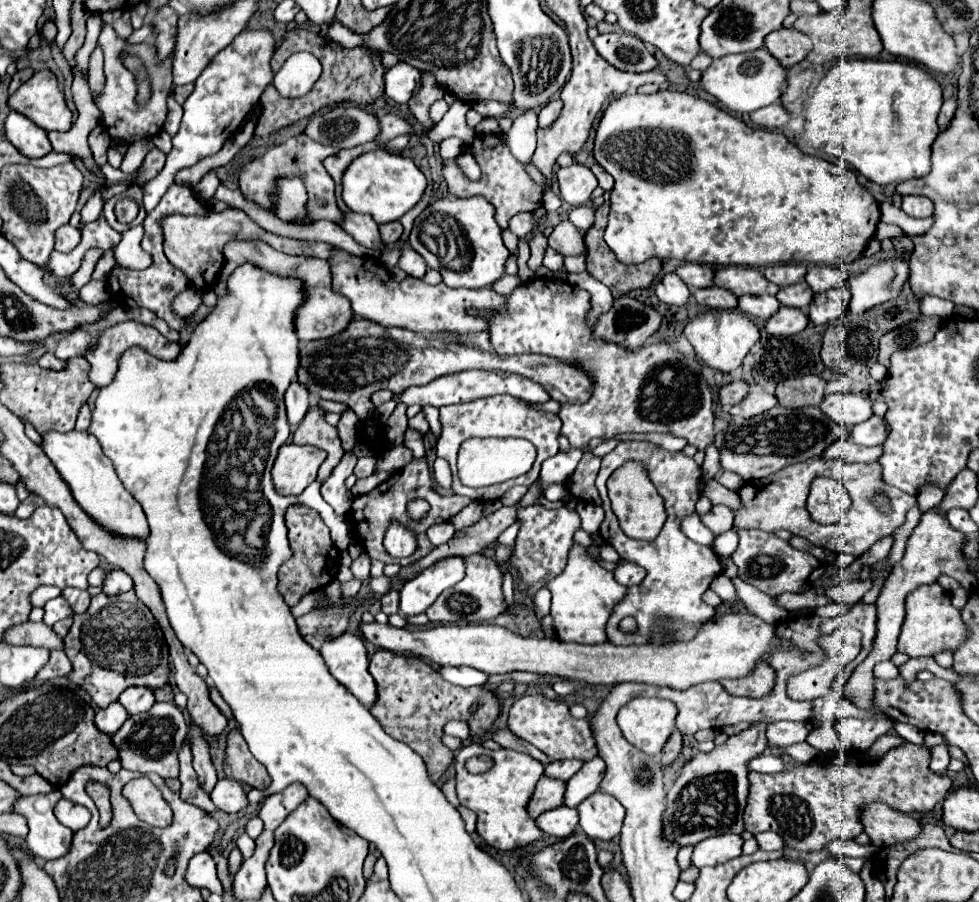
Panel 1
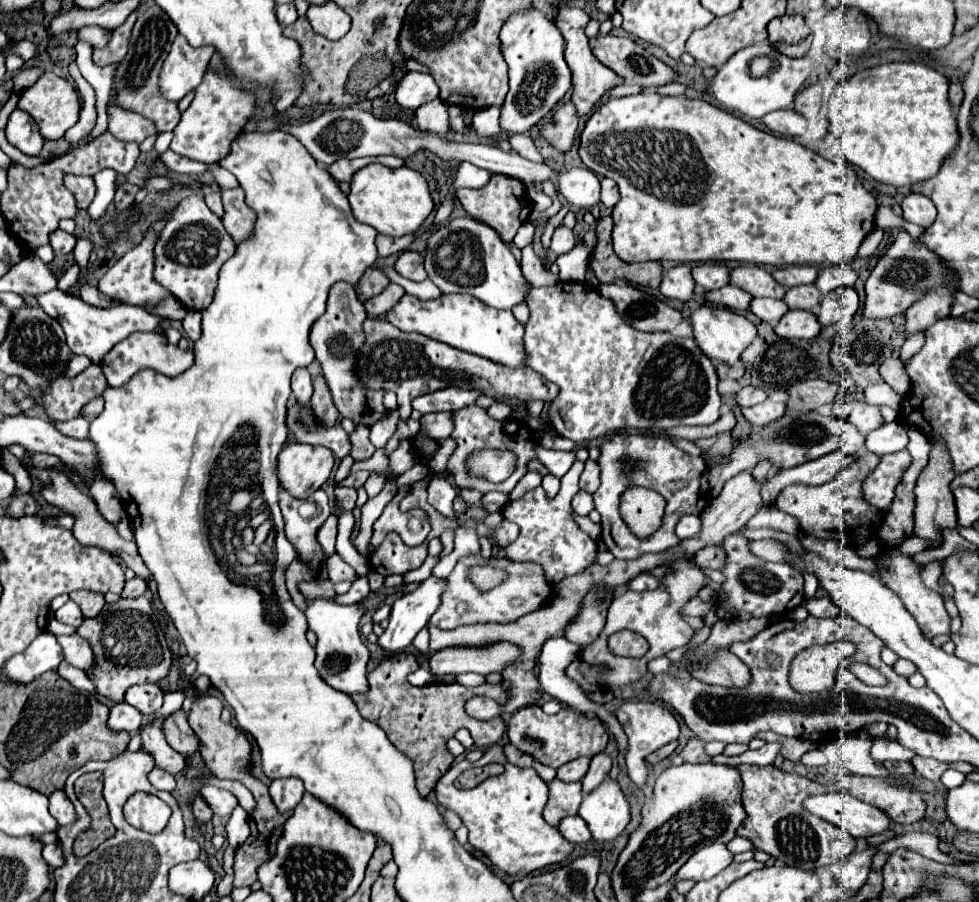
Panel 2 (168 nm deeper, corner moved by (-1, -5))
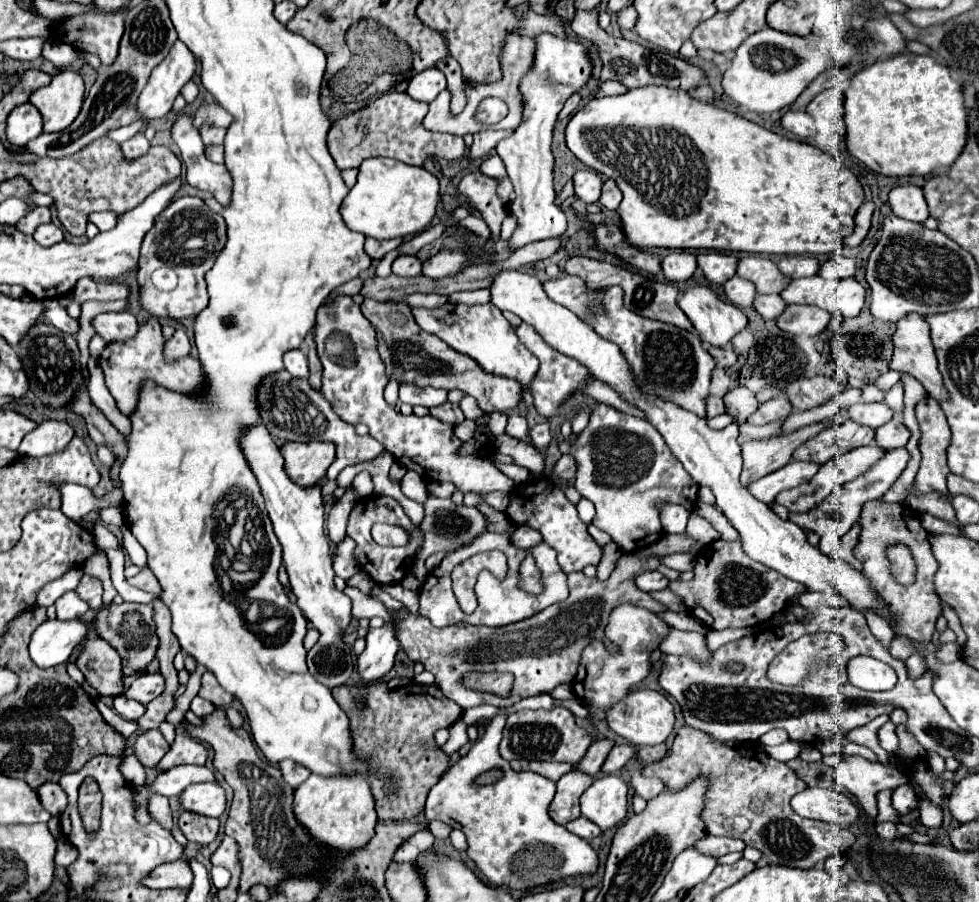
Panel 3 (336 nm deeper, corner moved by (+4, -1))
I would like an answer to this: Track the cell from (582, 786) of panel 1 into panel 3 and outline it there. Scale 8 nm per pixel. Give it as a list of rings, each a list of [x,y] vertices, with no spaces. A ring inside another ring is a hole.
[[[628,743],[614,745],[614,747],[612,747],[612,751],[608,753],[608,757],[606,757],[606,761],[604,761],[604,765],[602,765],[600,773],[608,775],[608,773],[614,773],[614,771],[622,769],[622,767],[630,761],[630,757],[632,757],[632,755],[634,755],[634,747],[630,747]]]

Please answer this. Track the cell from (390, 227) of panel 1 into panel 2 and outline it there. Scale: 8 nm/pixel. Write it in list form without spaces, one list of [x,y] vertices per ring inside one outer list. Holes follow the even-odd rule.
[[[379,235],[375,245],[377,245],[377,251],[379,251],[379,257],[389,257],[393,253],[405,251],[411,245],[411,241],[413,241],[413,235],[405,235],[405,237],[399,237],[399,239]]]

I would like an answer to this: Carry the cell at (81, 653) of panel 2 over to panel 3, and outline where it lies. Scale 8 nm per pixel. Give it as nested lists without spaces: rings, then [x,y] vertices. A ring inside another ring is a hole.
[[[86,637],[86,641],[80,643],[80,647],[82,647],[82,651],[76,657],[76,665],[84,673],[86,681],[94,689],[98,689],[100,695],[112,695],[112,697],[120,695],[122,693],[122,679],[120,679],[122,665],[120,665],[120,655],[106,641],[94,639],[94,637]]]

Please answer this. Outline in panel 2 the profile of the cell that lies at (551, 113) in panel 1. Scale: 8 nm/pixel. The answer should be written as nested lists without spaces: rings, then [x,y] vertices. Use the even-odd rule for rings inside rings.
[[[565,103],[561,105],[555,115],[553,121],[547,123],[543,127],[543,137],[551,141],[553,147],[557,147],[561,153],[569,151],[577,133],[577,109],[573,103]]]

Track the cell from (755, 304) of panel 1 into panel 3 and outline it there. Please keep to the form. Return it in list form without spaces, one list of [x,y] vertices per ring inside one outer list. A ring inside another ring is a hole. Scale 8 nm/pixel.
[[[756,295],[754,299],[754,309],[764,317],[764,319],[776,319],[784,311],[786,303],[780,295]]]

